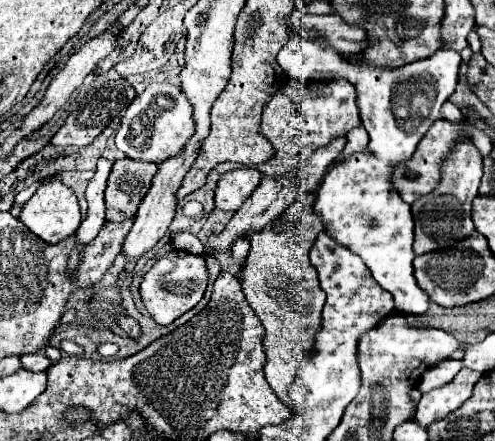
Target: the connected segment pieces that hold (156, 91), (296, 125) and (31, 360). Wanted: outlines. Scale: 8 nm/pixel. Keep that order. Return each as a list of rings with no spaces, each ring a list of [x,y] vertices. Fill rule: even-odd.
[[[148,85],[134,99],[134,103],[128,105],[122,117],[122,125],[116,133],[116,147],[130,159],[162,163],[164,159],[176,155],[192,133],[194,133],[192,107],[188,99],[182,95],[182,91],[170,85]]]
[[[344,79],[334,81],[288,81],[280,91],[276,91],[270,103],[262,111],[260,131],[274,143],[274,159],[270,163],[260,163],[256,169],[262,175],[284,175],[300,171],[306,159],[332,137],[346,135],[352,127],[360,123],[360,111],[356,105],[356,91]]]
[[[44,353],[22,355],[22,357],[20,357],[20,361],[22,361],[22,367],[24,367],[24,369],[28,369],[28,371],[46,371],[46,369],[52,365],[52,361],[50,361]]]

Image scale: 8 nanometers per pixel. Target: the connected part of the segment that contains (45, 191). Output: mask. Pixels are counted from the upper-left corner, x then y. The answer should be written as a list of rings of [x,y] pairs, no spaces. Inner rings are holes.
[[[52,179],[46,181],[38,187],[38,191],[30,197],[30,201],[22,207],[20,217],[18,217],[34,235],[38,235],[40,239],[44,239],[46,243],[60,243],[62,239],[70,237],[76,233],[76,229],[82,223],[80,217],[80,205],[78,205],[78,197],[74,195],[74,191],[64,185],[60,179]]]

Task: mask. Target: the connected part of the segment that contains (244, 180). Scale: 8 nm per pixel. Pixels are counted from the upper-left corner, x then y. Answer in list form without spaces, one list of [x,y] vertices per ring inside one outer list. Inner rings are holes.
[[[236,169],[220,175],[214,203],[216,209],[236,213],[238,207],[256,191],[262,175],[256,169]]]

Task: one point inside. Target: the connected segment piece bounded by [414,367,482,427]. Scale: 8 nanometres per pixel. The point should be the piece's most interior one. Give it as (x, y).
(436, 404)

